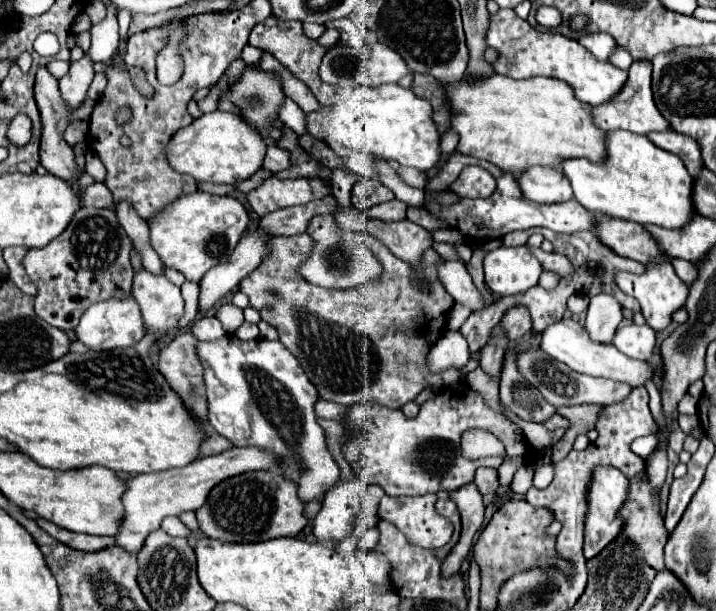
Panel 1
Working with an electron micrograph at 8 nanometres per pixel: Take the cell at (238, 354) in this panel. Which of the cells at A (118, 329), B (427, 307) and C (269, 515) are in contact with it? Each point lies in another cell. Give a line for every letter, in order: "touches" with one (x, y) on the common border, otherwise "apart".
A: apart
B: touches (301, 366)
C: touches (295, 485)

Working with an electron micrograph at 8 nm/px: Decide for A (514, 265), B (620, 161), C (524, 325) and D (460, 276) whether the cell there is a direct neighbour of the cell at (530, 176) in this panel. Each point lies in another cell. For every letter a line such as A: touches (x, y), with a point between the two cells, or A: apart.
A: apart
B: touches (568, 181)
C: apart
D: apart

